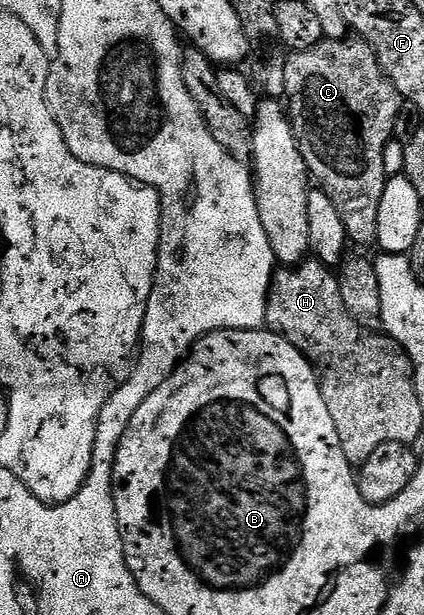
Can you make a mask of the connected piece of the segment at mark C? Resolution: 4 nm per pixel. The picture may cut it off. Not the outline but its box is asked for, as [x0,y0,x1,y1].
[284,39,403,245]

